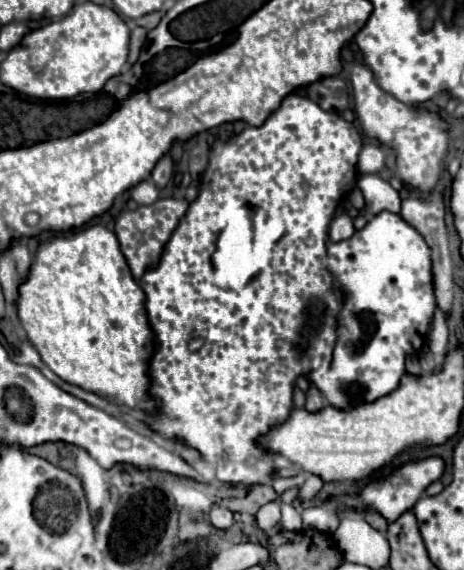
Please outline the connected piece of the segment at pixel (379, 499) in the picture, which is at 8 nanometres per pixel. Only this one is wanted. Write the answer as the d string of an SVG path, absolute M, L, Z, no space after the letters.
M427 457L427 459L423 459L423 461L411 461L411 463L405 463L405 465L397 471L397 475L405 479L403 483L391 483L389 479L375 479L375 481L371 481L371 483L363 489L363 493L361 493L359 499L363 501L365 507L379 511L379 513L391 523L391 521L397 519L399 515L403 515L405 511L409 511L409 509L413 507L413 503L417 503L417 499L421 497L421 493L423 493L433 481L441 479L443 471L445 471L445 461L443 461L441 457Z

